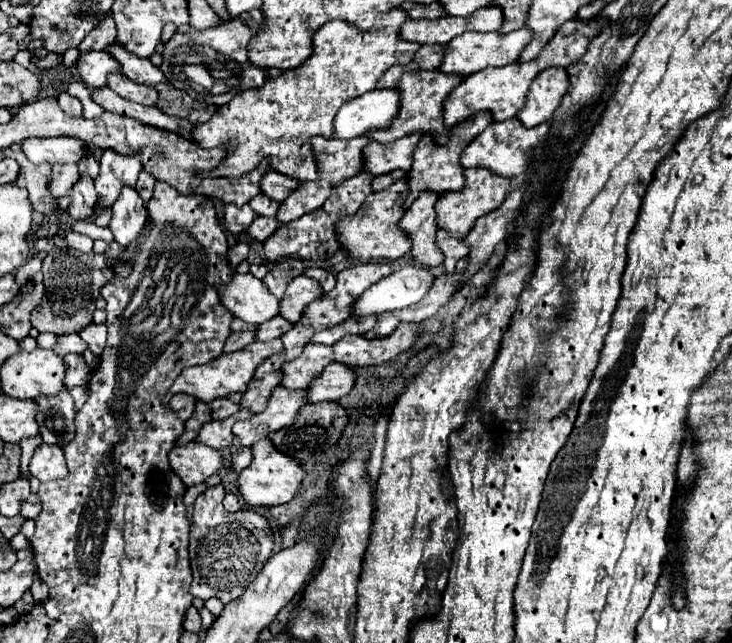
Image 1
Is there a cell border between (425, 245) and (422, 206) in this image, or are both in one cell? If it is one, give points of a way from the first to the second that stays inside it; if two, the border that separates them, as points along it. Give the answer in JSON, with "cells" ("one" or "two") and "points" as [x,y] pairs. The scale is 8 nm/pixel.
{"cells":"one","points":[[431,219],[427,208]]}

